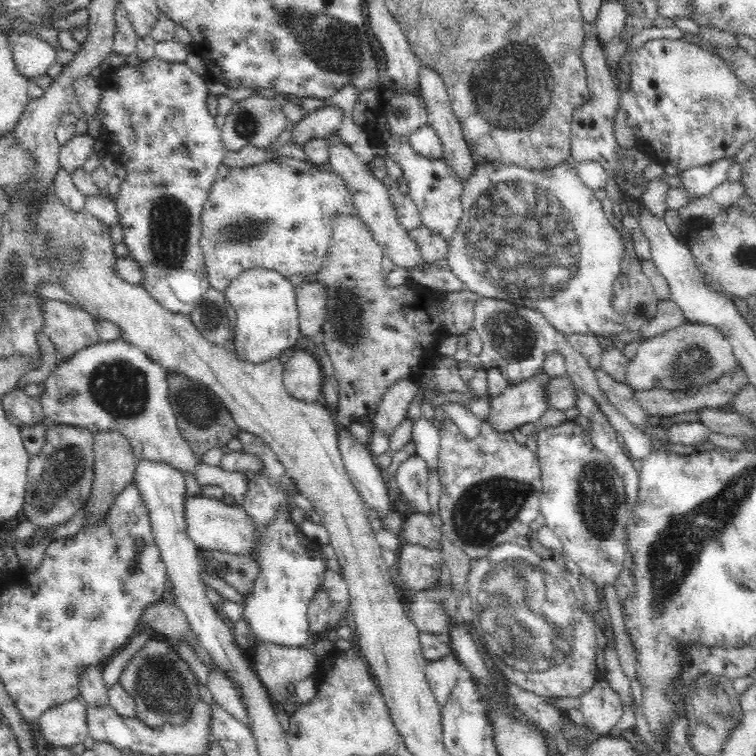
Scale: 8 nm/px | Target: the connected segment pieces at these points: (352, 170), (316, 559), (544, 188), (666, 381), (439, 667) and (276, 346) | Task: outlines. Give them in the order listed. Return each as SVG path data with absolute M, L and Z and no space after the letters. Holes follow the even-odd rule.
M332 129L323 136L325 142L326 160L330 170L335 172L348 187L352 194L356 208L362 215L363 222L374 233L376 241L380 243L383 253L390 256L394 264L409 268L422 263L420 256L416 255L413 244L405 237L405 229L398 224L391 208L387 203L386 189L381 180L378 180L370 170L367 163L362 162L354 149L340 137L340 129Z
M280 503L273 515L263 524L254 528L253 545L250 554L256 567L247 591L242 593L242 616L260 641L274 642L284 646L303 646L308 640L307 608L312 598L320 591L325 579L327 566L322 561L321 546L307 538L292 518L291 505Z
M568 160L562 161L560 164L549 169L528 170L519 166L502 166L502 165L486 165L476 166L474 176L464 184L461 190L461 205L463 213L460 217L460 222L448 243L448 255L446 258L447 267L452 273L462 281L464 288L474 292L478 297L486 296L488 298L502 298L511 300L518 306L526 308L536 308L546 316L546 319L557 329L565 334L599 334L610 337L614 332L623 332L623 318L614 315L612 310L612 294L615 283L619 280L622 274L622 262L628 260L628 250L626 242L620 234L620 230L616 228L616 224L610 222L610 218L604 214L604 208L596 197L595 191L590 190L578 176L575 165L572 165ZM508 290L516 290L520 296L518 298L510 298Z
M685 320L680 326L643 339L634 356L625 360L623 381L632 391L662 389L696 394L698 390L741 369L731 344L720 331Z
M446 655L440 660L427 662L425 665L425 677L440 706L447 699L461 669L463 669L462 665L453 655Z
M265 269L245 271L229 283L224 297L236 311L234 334L228 347L238 360L253 365L271 361L286 348L292 348L301 336L293 286L282 275Z

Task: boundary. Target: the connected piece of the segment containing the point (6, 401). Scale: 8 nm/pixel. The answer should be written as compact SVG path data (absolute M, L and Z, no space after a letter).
M12 390L1 401L8 420L20 428L28 426L40 426L48 421L41 402L37 398L31 398L24 391Z

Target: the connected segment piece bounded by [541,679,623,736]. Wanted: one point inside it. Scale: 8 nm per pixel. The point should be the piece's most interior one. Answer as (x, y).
(601, 707)

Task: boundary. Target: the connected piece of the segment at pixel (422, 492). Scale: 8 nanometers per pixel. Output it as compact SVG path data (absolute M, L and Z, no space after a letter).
M420 455L409 456L403 463L400 463L394 478L396 478L396 488L398 488L398 499L403 501L408 514L422 513L427 515L434 511L434 507L429 503L429 496L426 490L427 462Z

